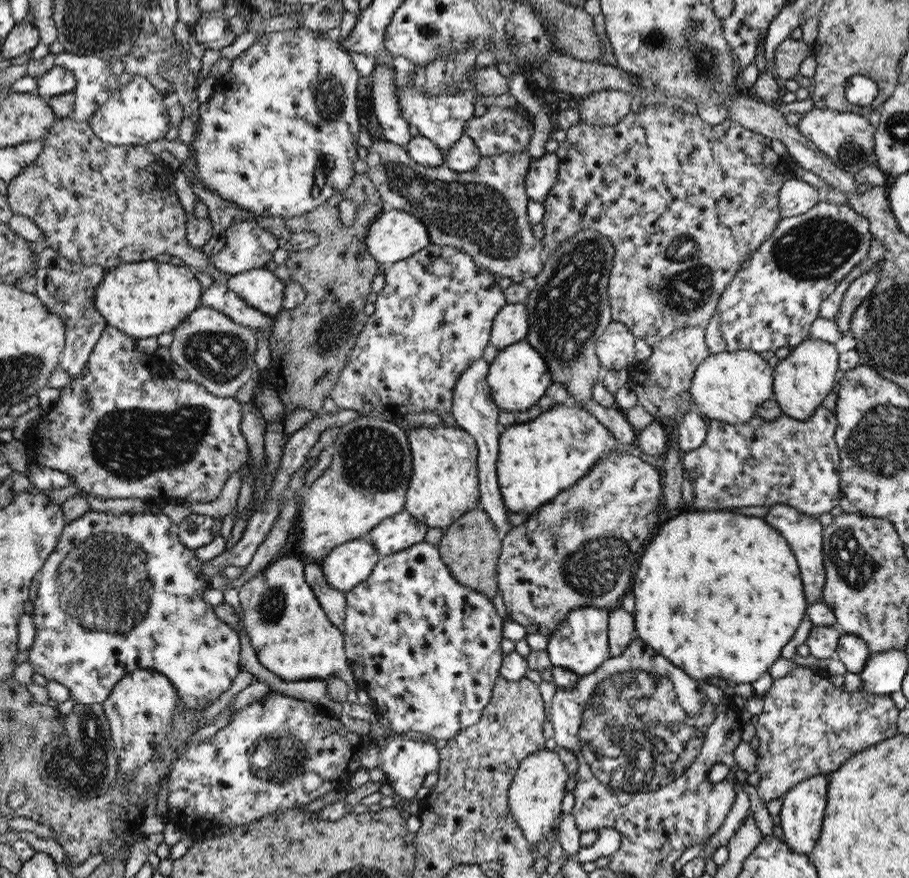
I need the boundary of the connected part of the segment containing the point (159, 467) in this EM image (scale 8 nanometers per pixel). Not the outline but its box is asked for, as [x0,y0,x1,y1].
[23,324,250,502]

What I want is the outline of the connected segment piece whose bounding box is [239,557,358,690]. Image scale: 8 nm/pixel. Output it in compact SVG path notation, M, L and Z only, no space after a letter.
M294 557L275 559L265 571L239 588L243 625L258 661L281 680L326 680L332 676L357 690L342 631L332 625L314 588L307 583L306 565Z

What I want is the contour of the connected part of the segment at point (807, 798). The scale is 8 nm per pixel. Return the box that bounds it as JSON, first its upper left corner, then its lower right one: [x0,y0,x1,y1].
[779,774,829,854]

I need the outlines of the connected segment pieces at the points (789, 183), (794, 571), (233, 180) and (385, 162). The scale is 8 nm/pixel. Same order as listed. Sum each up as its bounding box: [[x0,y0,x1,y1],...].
[[778,176,824,219],[632,510,808,684],[179,26,361,220],[366,141,543,284]]

